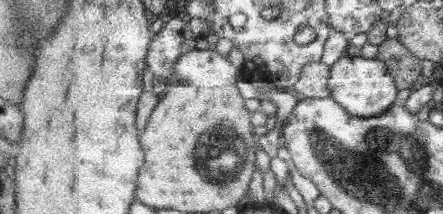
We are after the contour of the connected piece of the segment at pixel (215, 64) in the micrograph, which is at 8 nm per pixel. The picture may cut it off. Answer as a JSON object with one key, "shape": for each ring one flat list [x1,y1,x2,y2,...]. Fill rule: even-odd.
{"shape":[[215,49,191,50,175,64,175,75,181,83,195,85,203,91,232,87,241,78,241,73,227,56]]}

